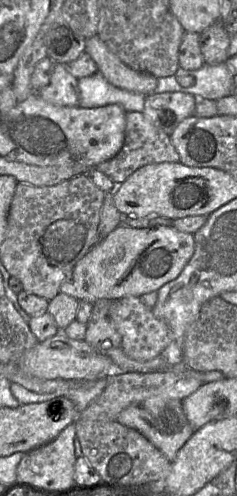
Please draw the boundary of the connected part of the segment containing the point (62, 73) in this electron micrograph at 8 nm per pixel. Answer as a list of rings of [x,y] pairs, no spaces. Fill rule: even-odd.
[[[55,63],[50,82],[36,92],[48,103],[57,106],[79,106],[78,80],[68,71],[68,64]]]

